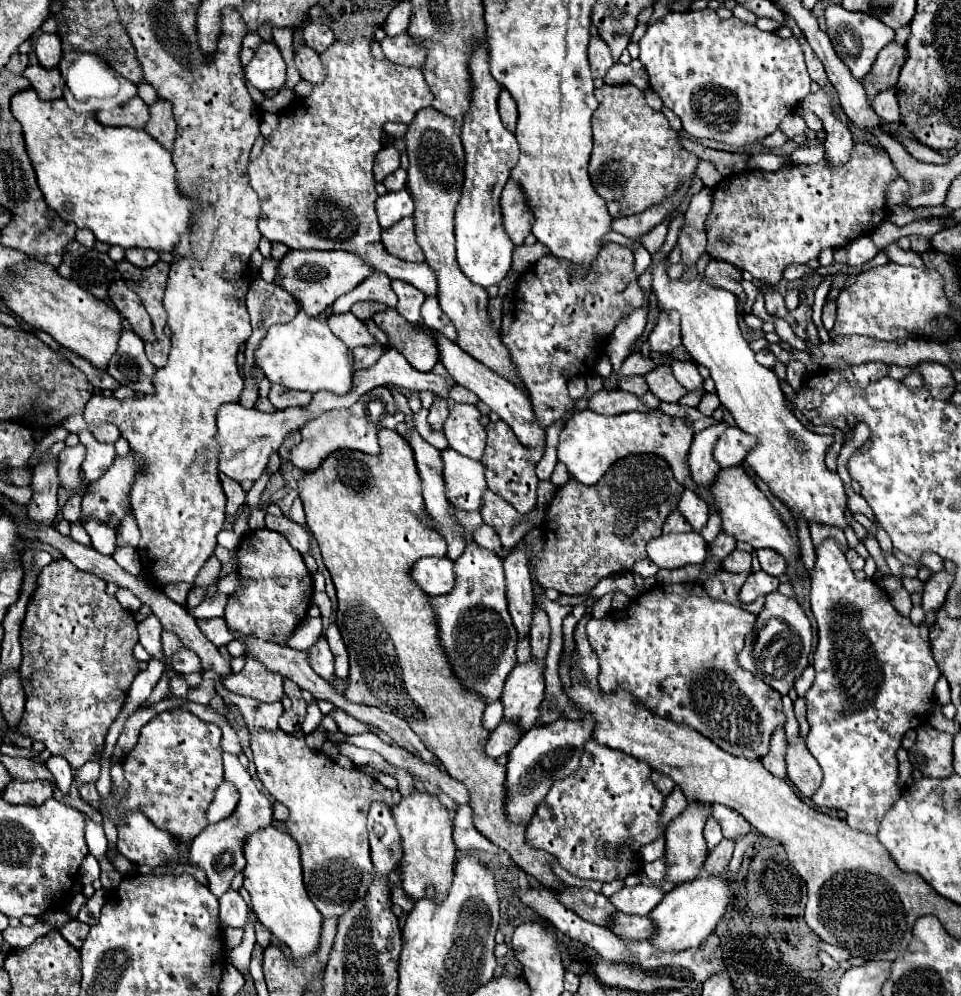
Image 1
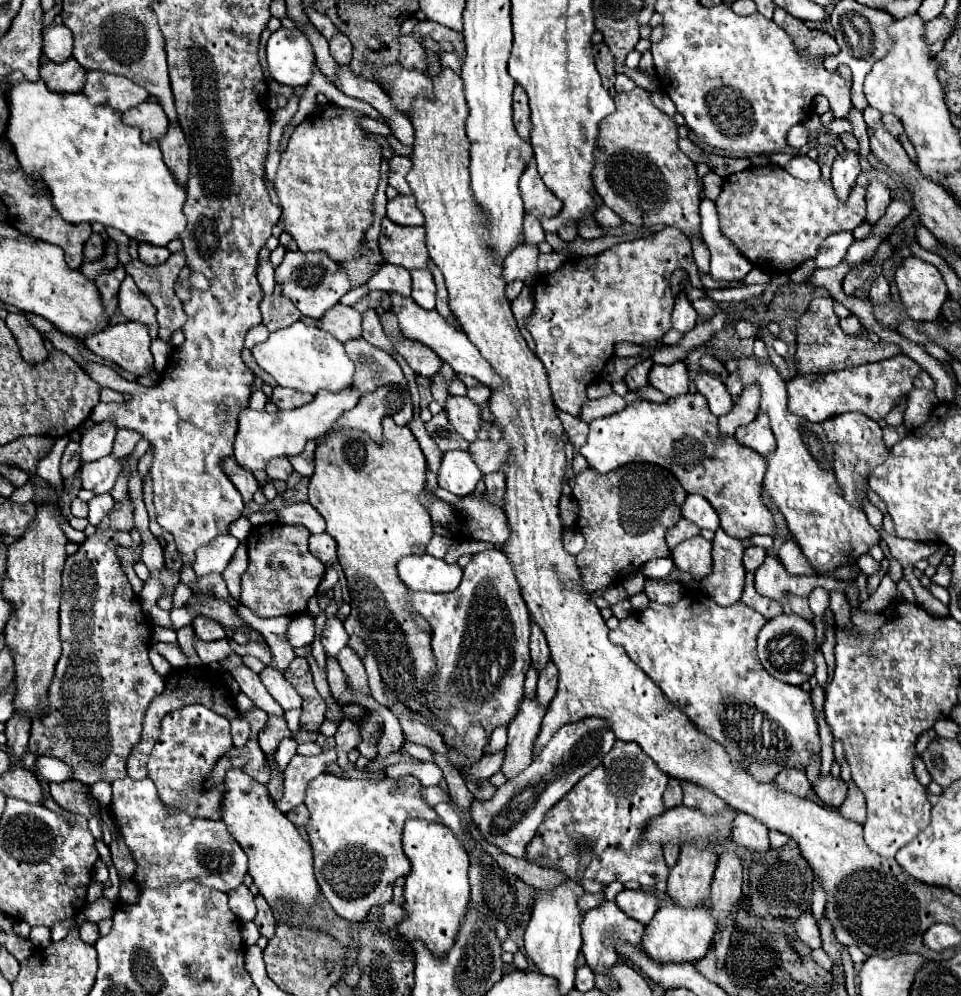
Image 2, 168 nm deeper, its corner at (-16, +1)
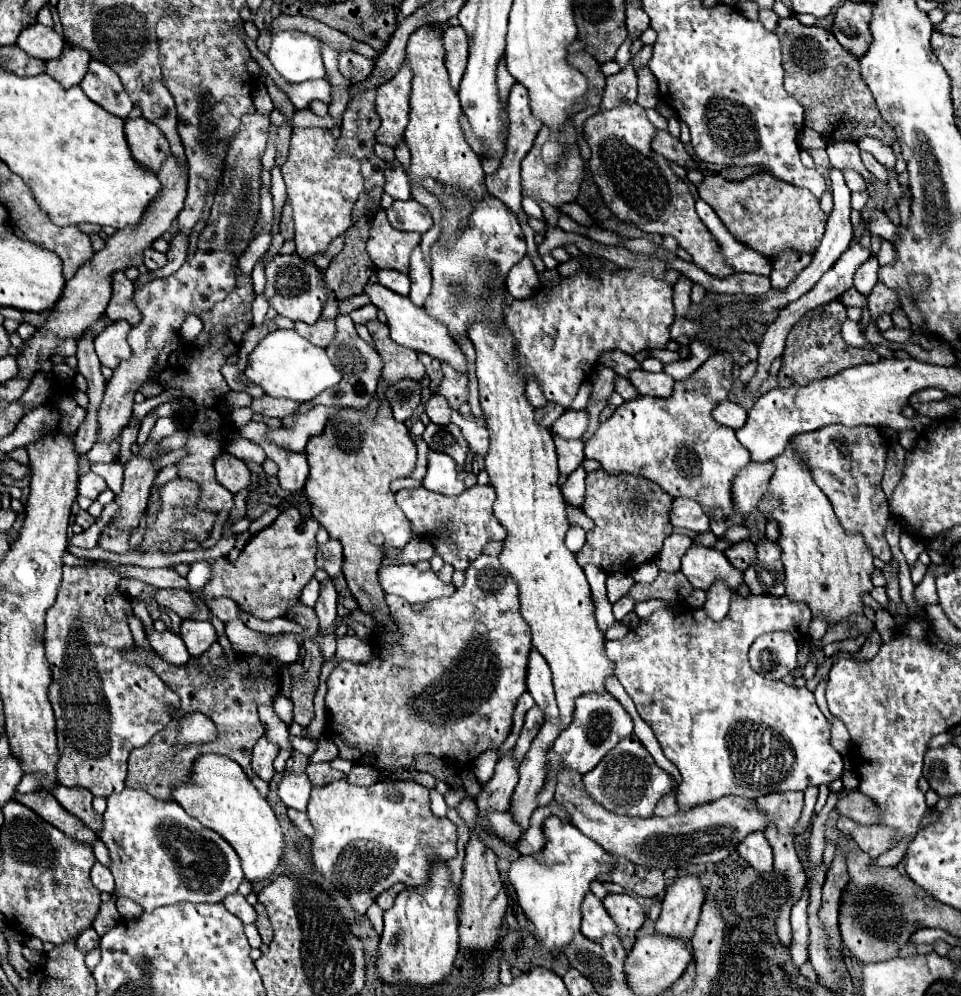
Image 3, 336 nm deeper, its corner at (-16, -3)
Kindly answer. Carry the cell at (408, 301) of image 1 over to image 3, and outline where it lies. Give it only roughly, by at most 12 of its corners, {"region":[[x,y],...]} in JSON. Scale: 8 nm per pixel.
{"region":[[420,246],[412,252],[408,298],[424,306],[430,296],[432,276]]}

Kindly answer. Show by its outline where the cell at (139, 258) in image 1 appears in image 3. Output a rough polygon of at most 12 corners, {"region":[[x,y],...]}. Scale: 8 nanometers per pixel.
{"region":[[154,248],[144,250],[144,266],[158,270],[166,264],[166,254]]}

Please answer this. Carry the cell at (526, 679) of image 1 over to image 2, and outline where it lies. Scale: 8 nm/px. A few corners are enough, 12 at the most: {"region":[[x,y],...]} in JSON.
{"region":[[522,700],[508,724],[502,764],[506,780],[532,762],[546,710]]}

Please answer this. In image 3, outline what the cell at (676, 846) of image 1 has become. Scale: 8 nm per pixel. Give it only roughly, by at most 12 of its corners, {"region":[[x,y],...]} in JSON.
{"region":[[696,874],[666,888],[656,932],[688,940],[704,890]]}

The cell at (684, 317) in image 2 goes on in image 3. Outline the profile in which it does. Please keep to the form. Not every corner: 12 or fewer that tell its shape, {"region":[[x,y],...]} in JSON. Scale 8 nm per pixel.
{"region":[[680,278],[674,284],[676,318],[690,310],[692,280]]}

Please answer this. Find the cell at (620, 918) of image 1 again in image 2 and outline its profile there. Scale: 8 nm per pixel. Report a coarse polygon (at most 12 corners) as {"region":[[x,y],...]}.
{"region":[[614,902],[584,914],[582,954],[598,974],[618,955],[605,930],[640,944],[644,924]]}

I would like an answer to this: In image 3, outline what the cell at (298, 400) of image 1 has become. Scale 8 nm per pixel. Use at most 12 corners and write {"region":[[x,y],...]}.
{"region":[[262,396],[252,410],[264,416],[286,418],[296,414],[298,402]]}

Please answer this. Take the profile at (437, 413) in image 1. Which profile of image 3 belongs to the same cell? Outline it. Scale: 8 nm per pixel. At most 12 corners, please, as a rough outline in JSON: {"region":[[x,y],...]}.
{"region":[[418,354],[430,376],[430,392],[436,394],[444,378],[440,362]]}

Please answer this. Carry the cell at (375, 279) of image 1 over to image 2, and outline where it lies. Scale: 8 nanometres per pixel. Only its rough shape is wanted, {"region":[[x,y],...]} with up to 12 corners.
{"region":[[384,264],[370,290],[410,296],[410,272]]}

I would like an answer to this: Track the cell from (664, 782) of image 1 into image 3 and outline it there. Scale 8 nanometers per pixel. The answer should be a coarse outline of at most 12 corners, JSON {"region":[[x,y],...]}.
{"region":[[670,790],[658,800],[654,814],[670,816],[678,812],[676,792]]}

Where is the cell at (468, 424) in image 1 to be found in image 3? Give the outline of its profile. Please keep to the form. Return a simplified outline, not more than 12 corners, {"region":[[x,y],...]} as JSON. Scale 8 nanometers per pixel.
{"region":[[434,394],[426,414],[434,424],[450,424],[452,408],[448,400]]}

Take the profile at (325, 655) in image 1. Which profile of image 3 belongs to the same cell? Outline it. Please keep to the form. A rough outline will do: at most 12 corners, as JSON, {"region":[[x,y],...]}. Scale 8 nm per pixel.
{"region":[[332,580],[324,582],[314,610],[320,630],[336,634],[336,600]]}

